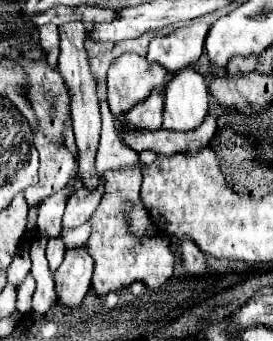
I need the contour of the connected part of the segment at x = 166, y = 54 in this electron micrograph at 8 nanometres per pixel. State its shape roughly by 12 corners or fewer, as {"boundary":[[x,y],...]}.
{"boundary":[[197,21],[149,43],[149,61],[171,73],[195,65],[209,23]]}

